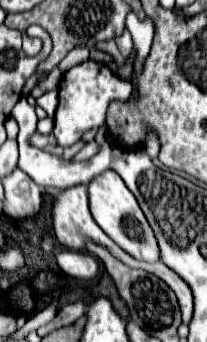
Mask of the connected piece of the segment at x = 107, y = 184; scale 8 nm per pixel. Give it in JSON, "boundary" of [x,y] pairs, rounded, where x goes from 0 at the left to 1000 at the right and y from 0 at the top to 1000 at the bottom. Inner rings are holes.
{"boundary":[[[502,503],[473,520],[454,520],[425,538],[425,567],[435,567],[435,620],[464,643],[464,655],[589,725],[609,743],[628,743],[657,760],[696,766],[773,766],[773,731],[763,731],[763,702],[744,696],[744,678],[686,626],[686,608],[667,602],[647,567],[609,550],[599,526],[560,503]]]}

